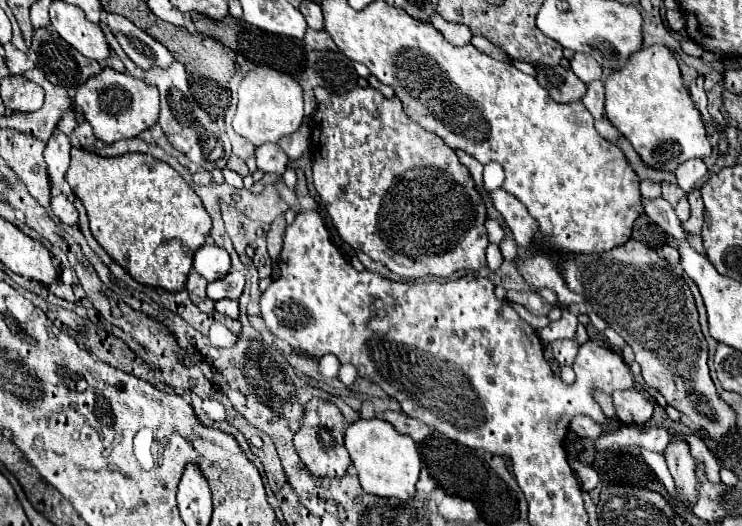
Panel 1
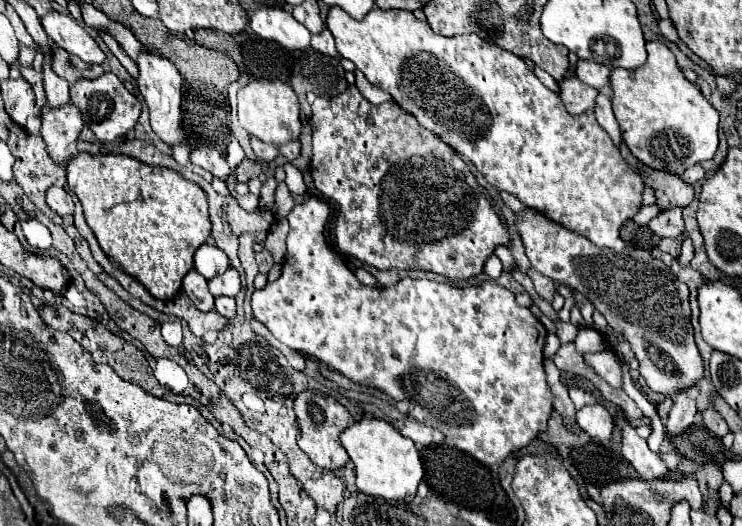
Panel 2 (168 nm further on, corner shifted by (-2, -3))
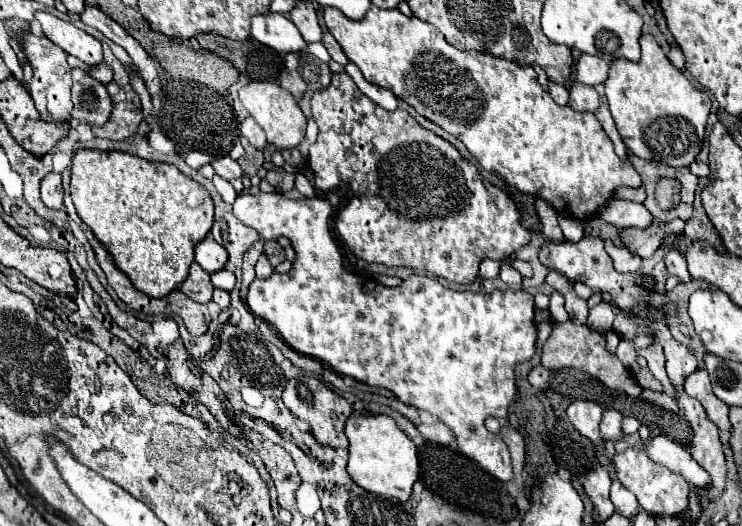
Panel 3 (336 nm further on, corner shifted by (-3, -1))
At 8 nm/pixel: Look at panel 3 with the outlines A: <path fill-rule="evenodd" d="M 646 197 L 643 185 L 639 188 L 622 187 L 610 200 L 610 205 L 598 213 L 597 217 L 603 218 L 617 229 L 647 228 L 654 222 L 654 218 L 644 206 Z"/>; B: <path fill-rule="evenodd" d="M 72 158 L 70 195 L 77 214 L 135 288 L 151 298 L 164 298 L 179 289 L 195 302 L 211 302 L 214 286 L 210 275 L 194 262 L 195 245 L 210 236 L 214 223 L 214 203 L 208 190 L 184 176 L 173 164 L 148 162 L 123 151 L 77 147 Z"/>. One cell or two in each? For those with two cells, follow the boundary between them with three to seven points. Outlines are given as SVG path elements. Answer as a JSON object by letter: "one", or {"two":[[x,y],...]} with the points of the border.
{"A":{"two":[[615,197],[620,196],[624,199],[643,203]]},"B":{"two":[[193,260],[186,277],[178,286],[179,288]]}}

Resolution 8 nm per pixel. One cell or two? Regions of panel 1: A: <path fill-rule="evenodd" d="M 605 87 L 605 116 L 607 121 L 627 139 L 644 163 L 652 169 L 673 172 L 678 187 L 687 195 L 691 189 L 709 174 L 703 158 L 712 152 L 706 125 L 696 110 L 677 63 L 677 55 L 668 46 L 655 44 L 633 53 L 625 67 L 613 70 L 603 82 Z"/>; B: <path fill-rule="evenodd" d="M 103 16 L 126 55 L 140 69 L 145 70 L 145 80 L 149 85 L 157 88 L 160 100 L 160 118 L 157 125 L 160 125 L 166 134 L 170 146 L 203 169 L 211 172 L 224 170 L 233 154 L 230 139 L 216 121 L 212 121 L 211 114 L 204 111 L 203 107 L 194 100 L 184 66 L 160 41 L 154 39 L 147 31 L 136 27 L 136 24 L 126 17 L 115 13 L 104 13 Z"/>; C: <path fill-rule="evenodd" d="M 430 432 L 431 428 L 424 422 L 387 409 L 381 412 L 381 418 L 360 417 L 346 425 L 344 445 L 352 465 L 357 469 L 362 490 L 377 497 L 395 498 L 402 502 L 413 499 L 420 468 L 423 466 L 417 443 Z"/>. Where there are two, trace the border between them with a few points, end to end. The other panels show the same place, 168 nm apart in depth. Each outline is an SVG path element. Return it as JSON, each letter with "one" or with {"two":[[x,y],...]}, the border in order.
{"A":{"two":[[702,159],[699,157],[688,159],[672,171]]},"B":{"two":[[176,60],[165,68],[152,67],[145,70]]},"C":{"two":[[381,418],[389,422],[399,432],[408,435],[416,443]]}}

